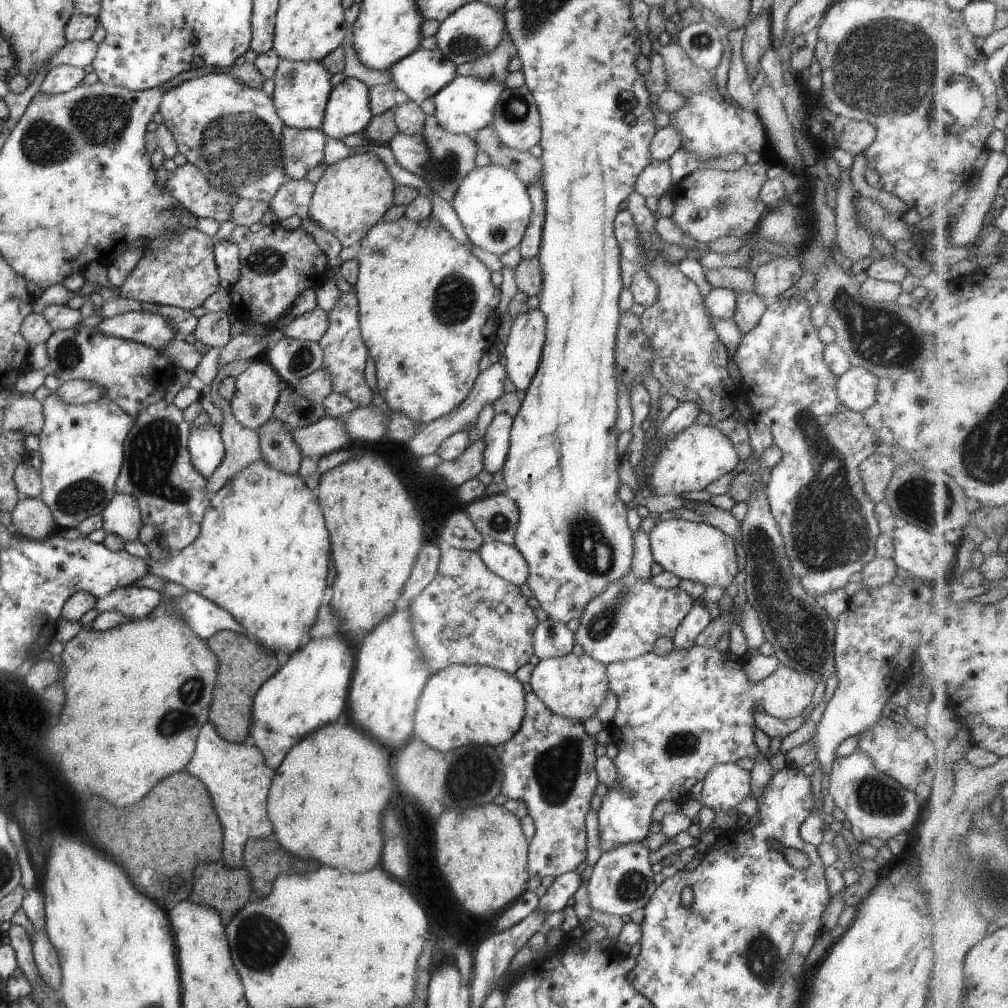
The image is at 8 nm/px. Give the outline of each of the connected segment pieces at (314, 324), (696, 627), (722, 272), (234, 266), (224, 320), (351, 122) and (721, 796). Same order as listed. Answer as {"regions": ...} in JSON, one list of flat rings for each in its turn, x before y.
{"regions":[[[318,306,302,316,292,320,283,330,285,337,319,342,329,329,329,316]],[[700,597,696,598,692,610,685,616,681,625,677,628,676,634,671,638,676,649,692,648,696,637,706,628,706,625,713,619,708,608,702,606]],[[720,267,717,269,704,269,706,280,712,288,724,287,736,293,740,291,753,291,755,285,755,274,746,269,734,267]],[[230,240,215,241,214,256,222,288,229,290,241,273,239,246]],[[231,311,208,312,198,319,195,331,196,340,206,346,224,348,225,344,233,337,231,335]],[[346,77,329,94,321,129,332,138,343,140,348,135,364,132,374,116,370,108,369,86,354,77]],[[736,763,714,767,703,780,698,800,716,814,734,812,740,802,751,796,751,772]]]}

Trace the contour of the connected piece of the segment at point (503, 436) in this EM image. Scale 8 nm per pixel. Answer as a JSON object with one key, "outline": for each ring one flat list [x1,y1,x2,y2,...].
{"outline":[[500,413,494,416,487,427,487,433,485,434,487,445,483,452,483,470,493,474,503,469,507,450,510,446,512,423,513,418,510,415]]}

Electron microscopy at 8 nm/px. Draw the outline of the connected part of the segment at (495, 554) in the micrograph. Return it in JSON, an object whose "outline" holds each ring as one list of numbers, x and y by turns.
{"outline":[[486,539,477,551,494,574,519,587,527,582,528,563,514,545]]}

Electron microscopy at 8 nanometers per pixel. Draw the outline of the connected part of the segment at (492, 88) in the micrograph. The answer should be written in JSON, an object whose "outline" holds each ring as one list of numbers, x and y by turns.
{"outline":[[456,75,433,96,438,124,449,133,473,135,493,122,494,109,505,88,505,84,498,79]]}

